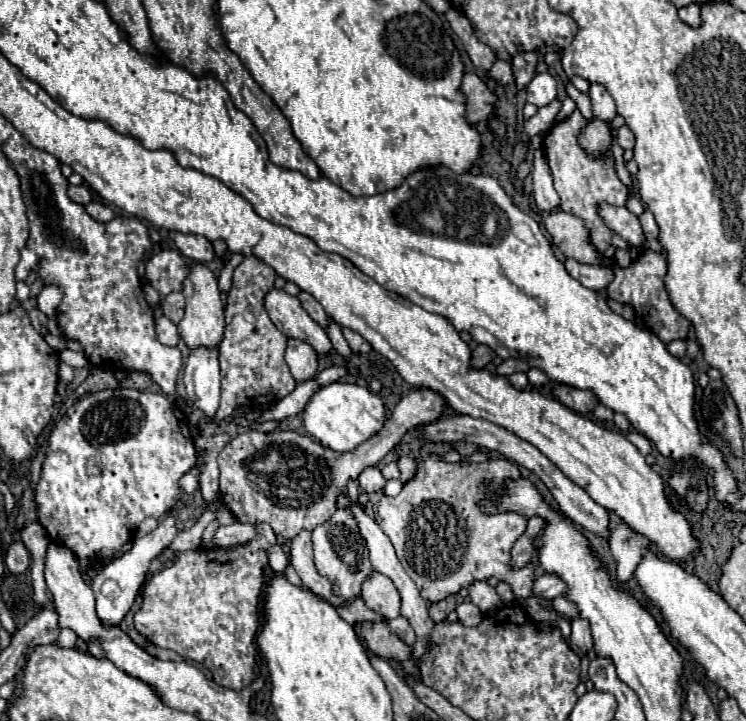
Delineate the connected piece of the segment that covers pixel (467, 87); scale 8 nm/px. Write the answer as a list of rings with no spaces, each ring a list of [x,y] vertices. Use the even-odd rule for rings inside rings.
[[[466,72],[462,78],[460,92],[466,96],[466,120],[476,126],[480,122],[486,122],[490,112],[494,110],[494,104],[498,102],[498,96],[488,90],[488,86],[476,76],[474,72]]]

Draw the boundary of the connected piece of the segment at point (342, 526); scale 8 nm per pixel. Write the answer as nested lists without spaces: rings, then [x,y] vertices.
[[[338,508],[334,516],[326,520],[326,524],[320,524],[318,528],[312,530],[312,546],[314,546],[316,568],[322,576],[330,578],[334,592],[348,600],[354,600],[356,596],[360,596],[360,586],[370,576],[372,566],[366,556],[366,542],[358,532],[358,524],[354,516],[350,516],[346,508]]]

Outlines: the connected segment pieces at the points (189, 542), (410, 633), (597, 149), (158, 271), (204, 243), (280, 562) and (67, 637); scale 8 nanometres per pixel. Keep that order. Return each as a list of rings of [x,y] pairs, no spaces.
[[[206,510],[190,530],[184,530],[176,536],[169,546],[175,554],[187,550],[196,550],[200,547],[202,534],[207,525],[215,520],[215,512]]]
[[[398,616],[398,618],[390,620],[390,628],[392,628],[392,632],[398,634],[406,644],[410,644],[410,646],[414,644],[414,640],[416,640],[414,630],[410,628],[410,622],[408,622],[404,616]]]
[[[594,116],[592,120],[586,120],[586,126],[578,136],[578,144],[592,158],[606,158],[606,152],[612,148],[612,130],[604,120]]]
[[[162,250],[148,258],[146,276],[150,284],[160,292],[160,296],[168,296],[170,292],[180,292],[182,282],[190,274],[188,262],[176,250]]]
[[[170,232],[170,238],[174,240],[174,244],[178,246],[178,250],[194,260],[194,262],[210,262],[214,260],[214,250],[210,240],[206,240],[204,236],[194,236],[194,234],[182,234],[182,232]]]
[[[274,544],[274,546],[270,546],[266,550],[266,554],[268,554],[268,560],[270,560],[270,568],[276,570],[276,572],[284,572],[284,568],[286,568],[286,554],[284,554],[282,546]]]
[[[69,628],[61,629],[61,632],[56,640],[56,644],[58,646],[62,646],[64,648],[72,648],[75,646],[78,640],[78,636]]]

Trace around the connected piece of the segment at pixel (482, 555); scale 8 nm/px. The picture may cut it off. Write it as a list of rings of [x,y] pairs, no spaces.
[[[430,454],[428,458],[418,462],[416,476],[404,484],[398,496],[394,498],[382,496],[376,510],[378,524],[384,530],[384,534],[392,540],[400,564],[404,566],[408,576],[412,576],[422,598],[426,598],[428,602],[440,602],[450,594],[458,594],[460,588],[466,588],[472,580],[488,580],[490,576],[510,584],[512,592],[518,594],[518,600],[532,596],[534,566],[526,564],[522,568],[514,568],[510,556],[514,542],[526,530],[528,518],[518,512],[486,514],[480,508],[482,500],[498,498],[498,490],[504,486],[506,480],[518,478],[520,478],[518,466],[506,458],[478,464],[478,462],[446,462],[440,458],[440,454]]]

